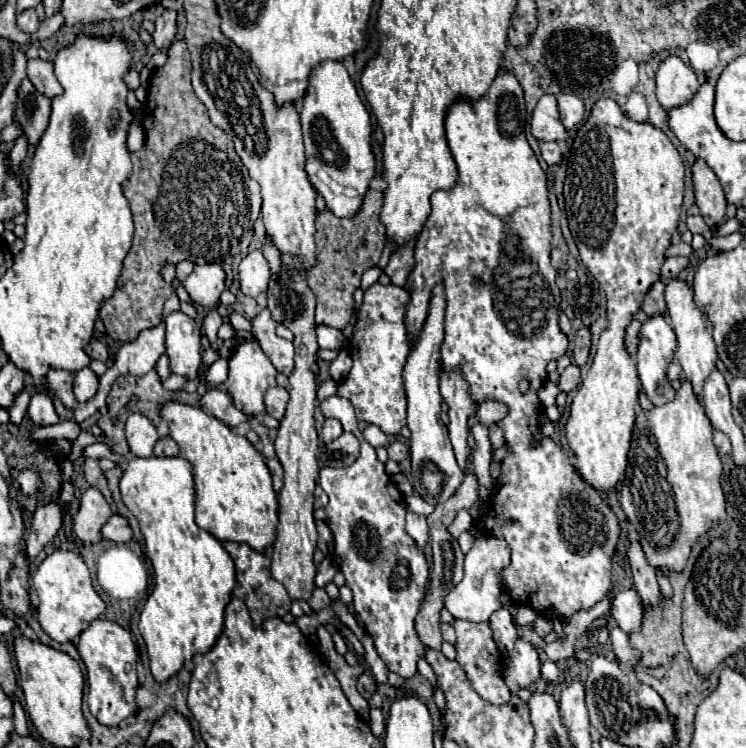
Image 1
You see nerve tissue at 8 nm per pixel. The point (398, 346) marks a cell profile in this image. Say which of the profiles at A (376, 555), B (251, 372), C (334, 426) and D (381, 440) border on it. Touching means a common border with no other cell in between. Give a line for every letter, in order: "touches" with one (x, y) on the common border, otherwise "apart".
A: touches (350, 402)
B: apart
C: apart
D: touches (380, 429)

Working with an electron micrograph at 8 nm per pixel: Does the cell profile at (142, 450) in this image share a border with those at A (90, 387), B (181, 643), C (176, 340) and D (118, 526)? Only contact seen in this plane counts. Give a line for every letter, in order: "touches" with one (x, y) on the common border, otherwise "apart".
A: apart
B: touches (141, 456)
C: apart
D: apart

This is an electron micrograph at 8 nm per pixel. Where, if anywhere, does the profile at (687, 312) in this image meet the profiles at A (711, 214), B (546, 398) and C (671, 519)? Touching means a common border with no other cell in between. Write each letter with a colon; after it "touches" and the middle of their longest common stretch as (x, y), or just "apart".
A: apart
B: apart
C: touches (692, 389)

